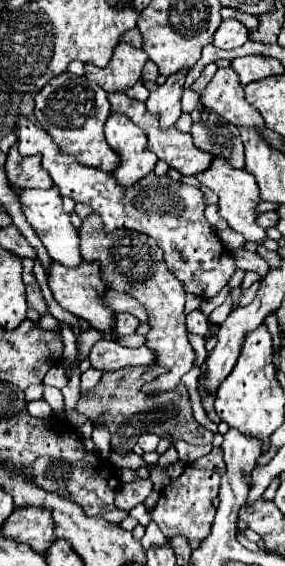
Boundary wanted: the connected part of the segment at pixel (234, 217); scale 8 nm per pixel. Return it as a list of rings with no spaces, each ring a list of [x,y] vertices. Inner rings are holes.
[[[215,159],[207,171],[197,175],[197,179],[201,185],[213,189],[219,195],[219,215],[227,221],[231,229],[243,233],[247,241],[261,243],[263,239],[267,239],[267,231],[257,225],[257,205],[261,203],[261,197],[255,177],[251,173],[247,173],[245,169],[233,169],[223,159]]]

